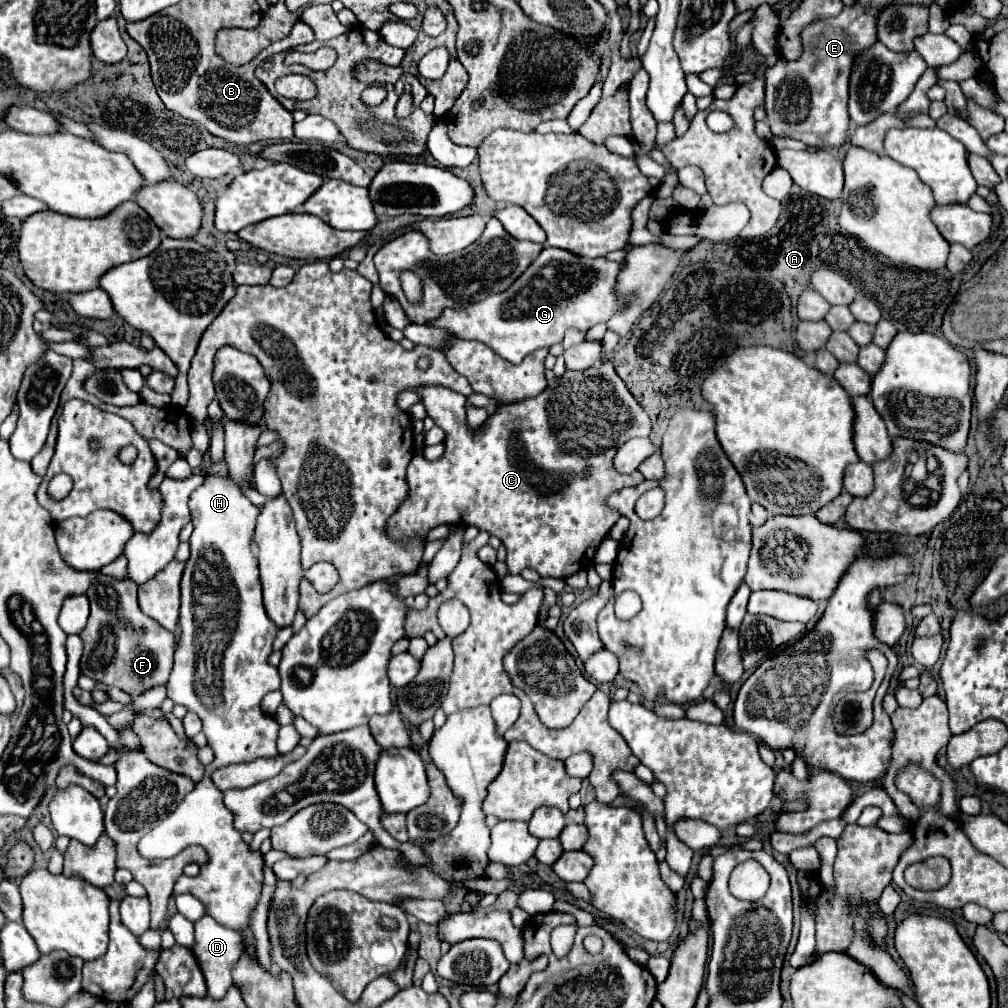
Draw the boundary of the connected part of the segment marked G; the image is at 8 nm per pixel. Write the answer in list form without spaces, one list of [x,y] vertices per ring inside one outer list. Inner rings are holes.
[[[545,247],[539,253],[539,257],[535,259],[535,263],[531,263],[531,267],[527,267],[527,271],[507,291],[503,291],[499,295],[491,295],[491,297],[487,297],[479,303],[473,303],[465,309],[459,309],[459,311],[445,309],[437,319],[427,321],[427,325],[445,329],[447,333],[455,335],[457,339],[481,341],[481,343],[489,345],[499,357],[503,357],[511,363],[519,363],[531,351],[561,343],[563,333],[569,327],[577,327],[577,329],[585,331],[597,323],[607,323],[607,319],[611,319],[623,307],[619,301],[615,301],[615,291],[613,291],[619,271],[621,271],[621,263],[613,263],[603,257],[597,257],[597,259],[577,257],[563,249]]]

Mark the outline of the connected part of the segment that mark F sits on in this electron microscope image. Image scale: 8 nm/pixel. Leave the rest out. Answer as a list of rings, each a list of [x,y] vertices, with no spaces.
[[[97,575],[87,589],[87,597],[91,603],[91,615],[85,629],[79,633],[83,639],[83,655],[79,661],[81,675],[91,677],[93,681],[101,681],[113,687],[123,689],[129,695],[139,695],[155,685],[167,683],[171,667],[173,667],[173,633],[167,633],[155,619],[143,615],[137,605],[137,585],[131,579],[113,579],[107,575]]]

